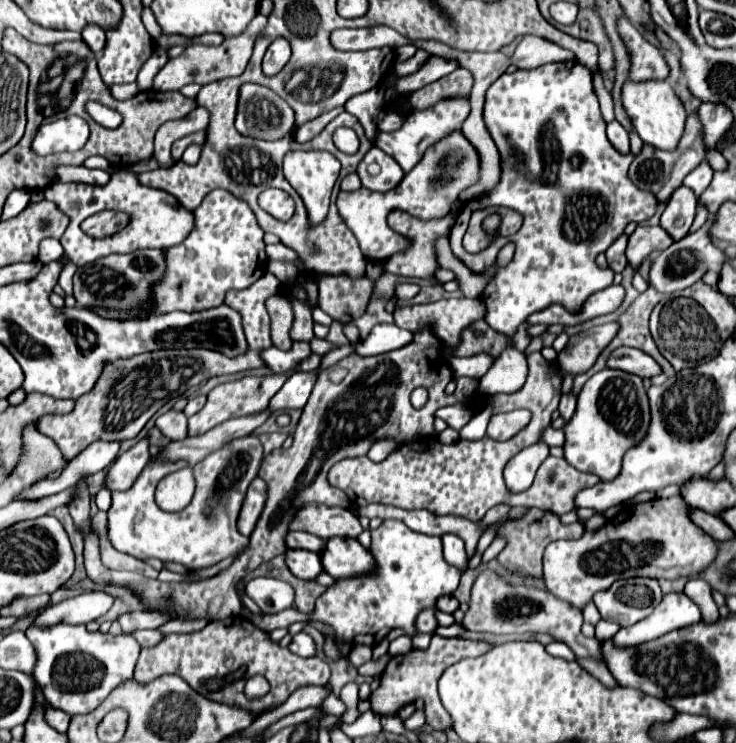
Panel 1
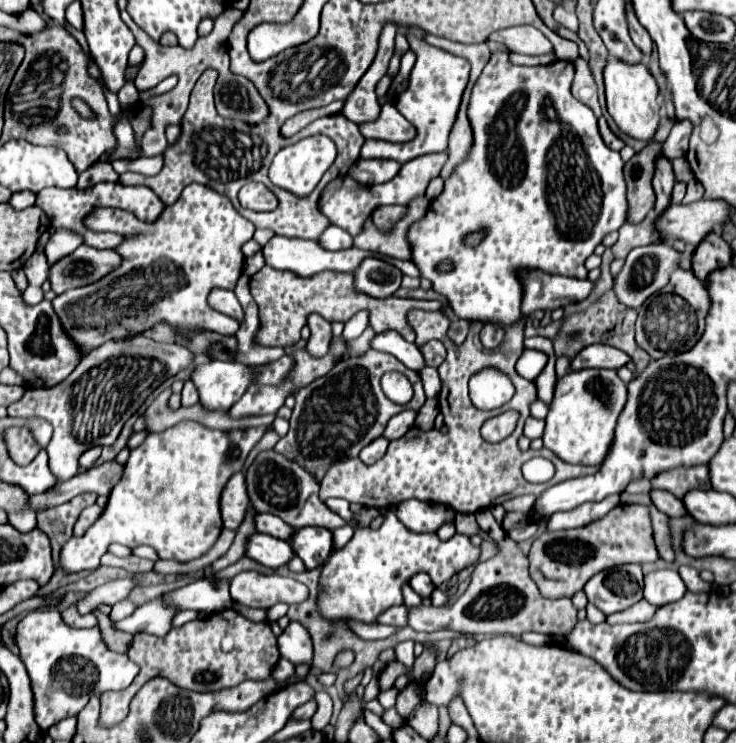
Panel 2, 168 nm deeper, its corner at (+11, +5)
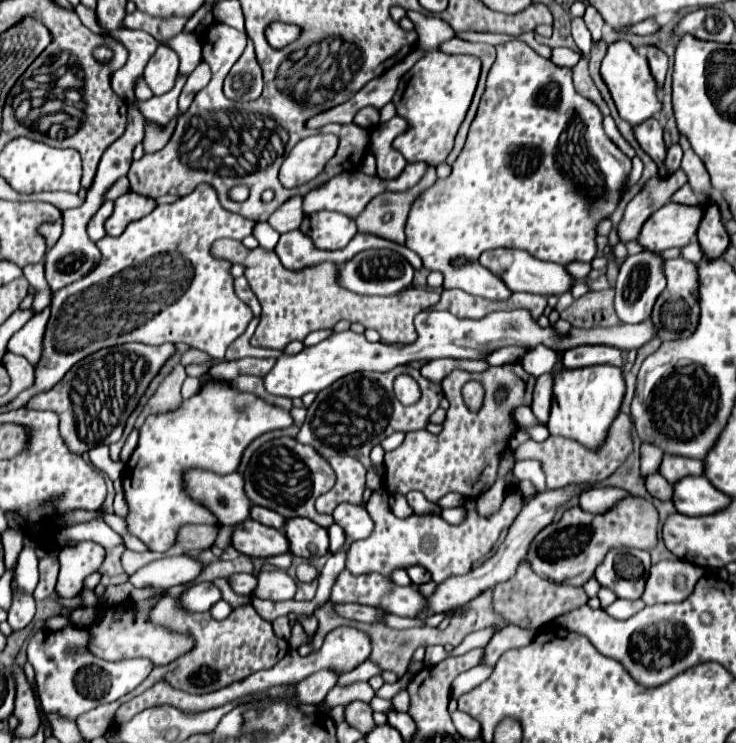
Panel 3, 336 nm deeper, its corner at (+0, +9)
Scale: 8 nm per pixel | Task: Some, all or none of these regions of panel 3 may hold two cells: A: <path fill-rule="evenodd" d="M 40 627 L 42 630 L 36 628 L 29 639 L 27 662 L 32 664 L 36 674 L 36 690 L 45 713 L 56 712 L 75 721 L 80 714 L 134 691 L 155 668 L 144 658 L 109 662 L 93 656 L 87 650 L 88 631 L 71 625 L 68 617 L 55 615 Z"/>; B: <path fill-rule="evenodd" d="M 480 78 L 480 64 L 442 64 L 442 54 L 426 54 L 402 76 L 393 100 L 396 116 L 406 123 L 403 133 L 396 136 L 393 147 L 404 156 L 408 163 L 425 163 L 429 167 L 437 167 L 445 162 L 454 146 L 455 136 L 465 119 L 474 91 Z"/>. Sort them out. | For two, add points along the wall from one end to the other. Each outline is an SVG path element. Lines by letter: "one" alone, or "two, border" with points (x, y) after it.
A: one
B: one

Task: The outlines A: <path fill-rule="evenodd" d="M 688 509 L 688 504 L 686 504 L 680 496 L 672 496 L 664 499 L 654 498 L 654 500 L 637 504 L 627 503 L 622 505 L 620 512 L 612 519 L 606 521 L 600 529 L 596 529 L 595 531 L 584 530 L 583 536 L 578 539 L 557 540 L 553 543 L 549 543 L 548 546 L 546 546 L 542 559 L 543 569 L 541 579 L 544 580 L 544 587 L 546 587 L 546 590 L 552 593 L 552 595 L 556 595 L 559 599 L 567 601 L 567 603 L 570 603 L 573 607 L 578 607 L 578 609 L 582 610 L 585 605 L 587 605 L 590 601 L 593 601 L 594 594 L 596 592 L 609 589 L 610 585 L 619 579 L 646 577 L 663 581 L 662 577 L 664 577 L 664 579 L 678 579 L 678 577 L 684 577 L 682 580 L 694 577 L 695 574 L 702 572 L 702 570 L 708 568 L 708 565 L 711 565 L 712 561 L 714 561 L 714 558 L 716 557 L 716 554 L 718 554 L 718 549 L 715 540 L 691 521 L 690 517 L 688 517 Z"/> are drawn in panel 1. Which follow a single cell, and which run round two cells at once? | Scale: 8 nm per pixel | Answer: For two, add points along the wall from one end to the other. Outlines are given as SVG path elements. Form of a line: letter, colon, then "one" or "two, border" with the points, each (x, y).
A: one

